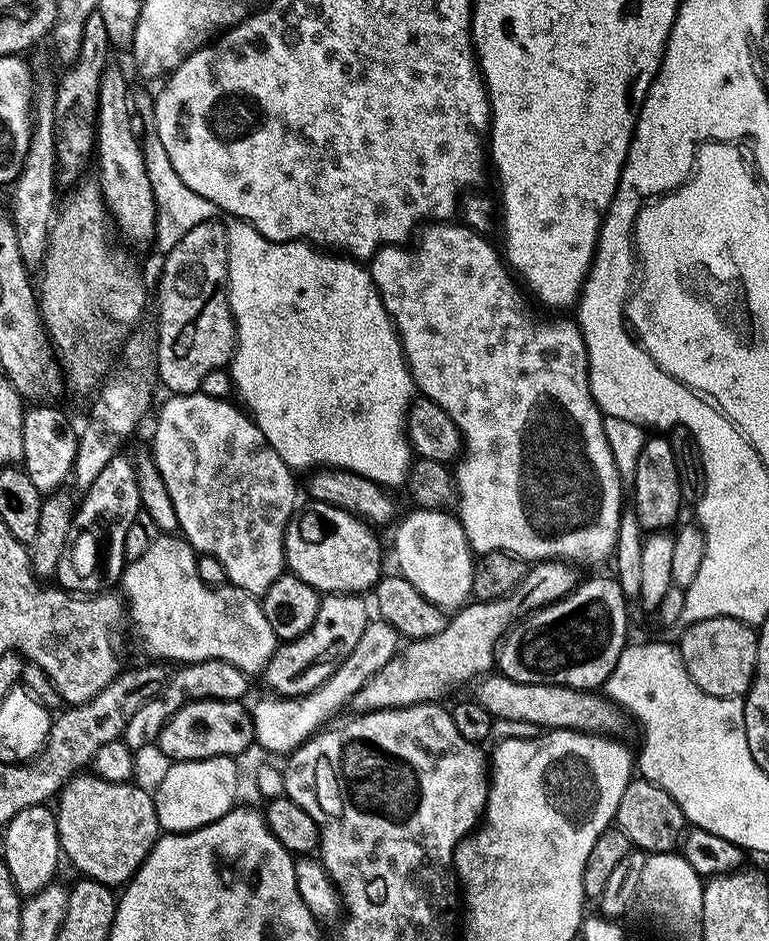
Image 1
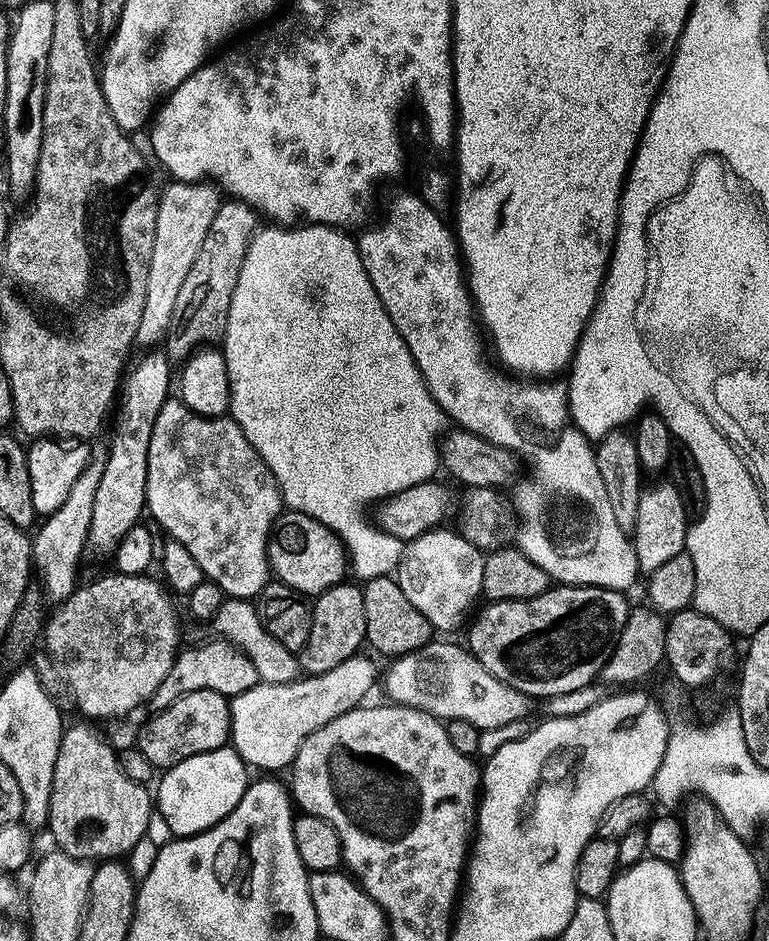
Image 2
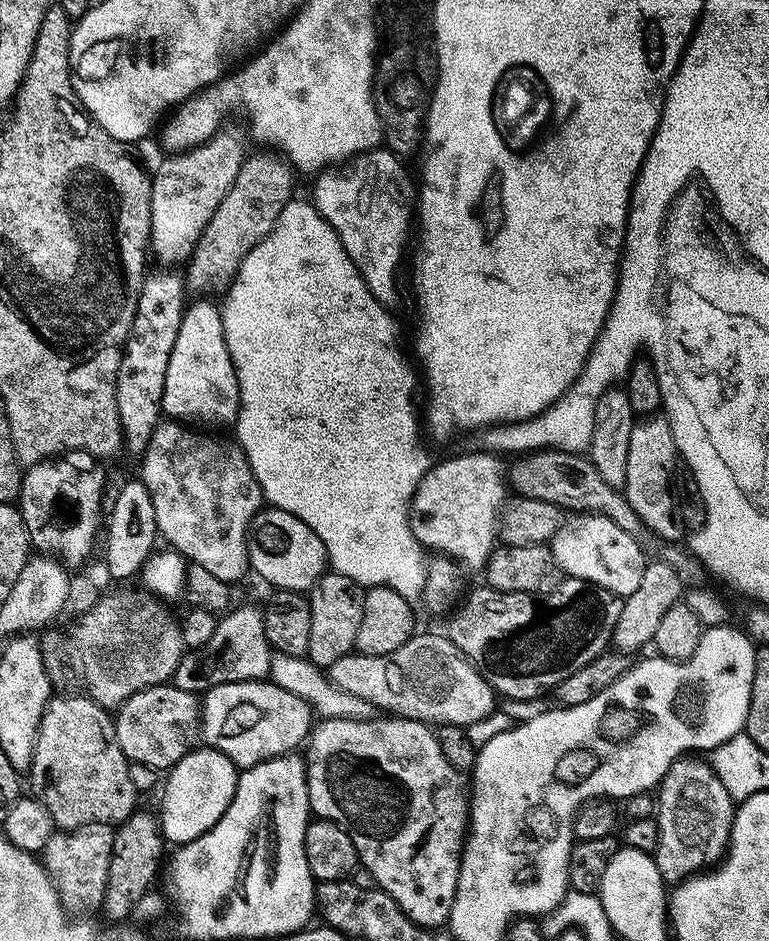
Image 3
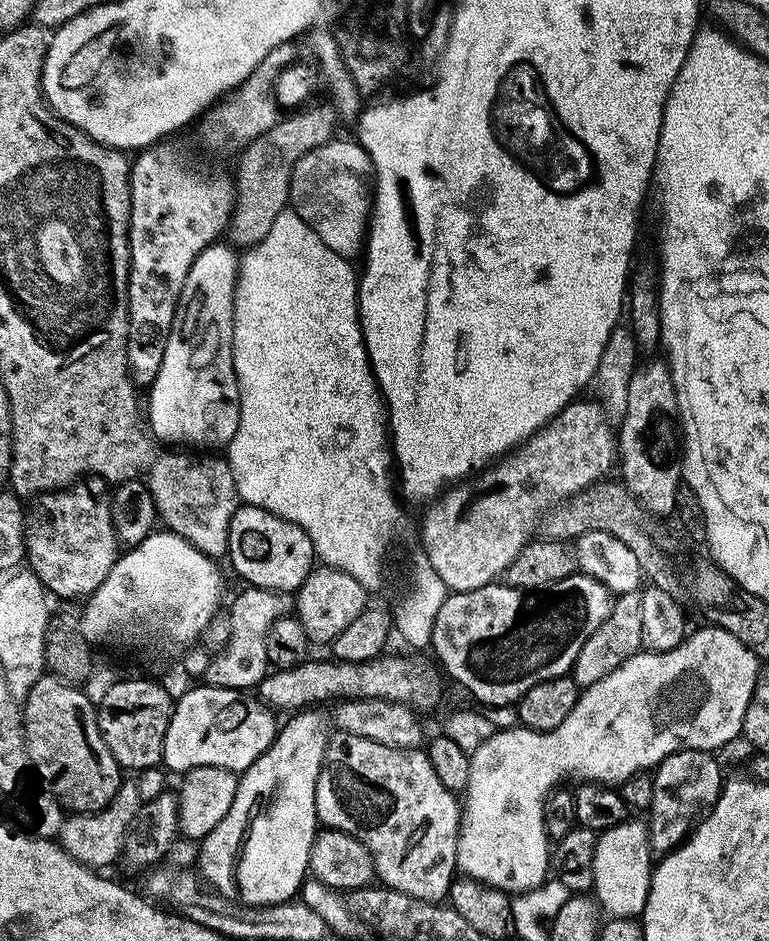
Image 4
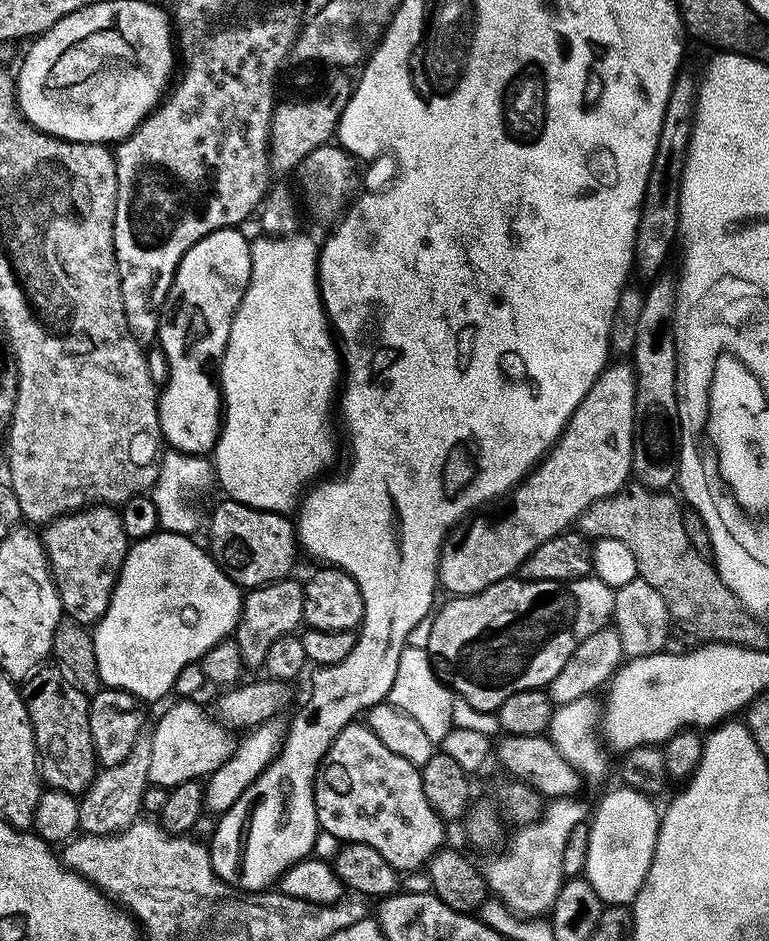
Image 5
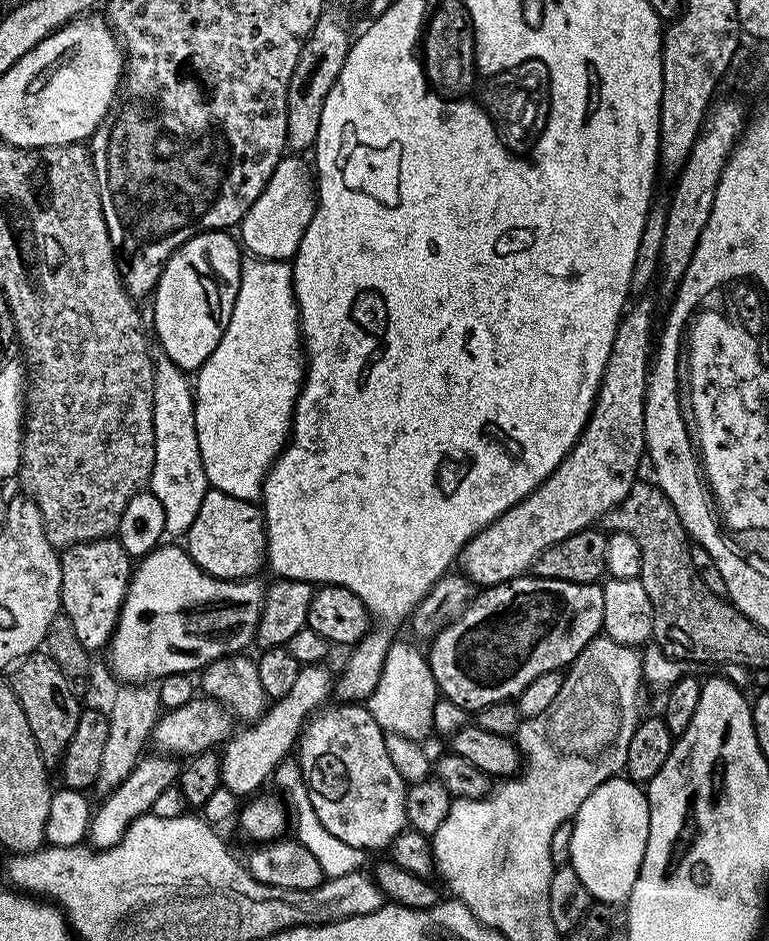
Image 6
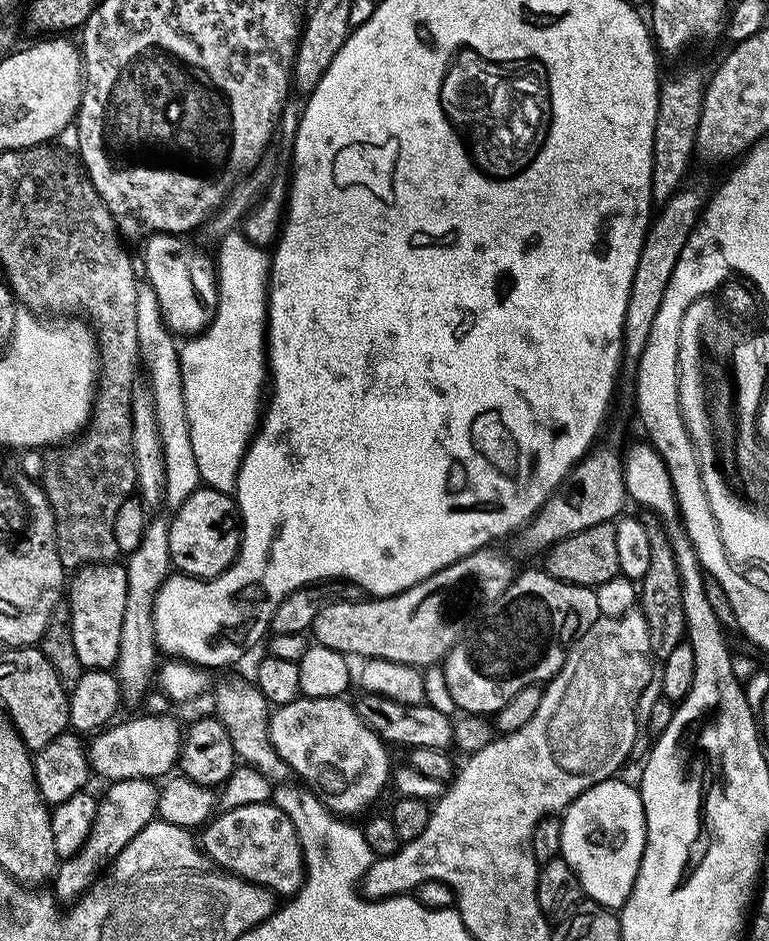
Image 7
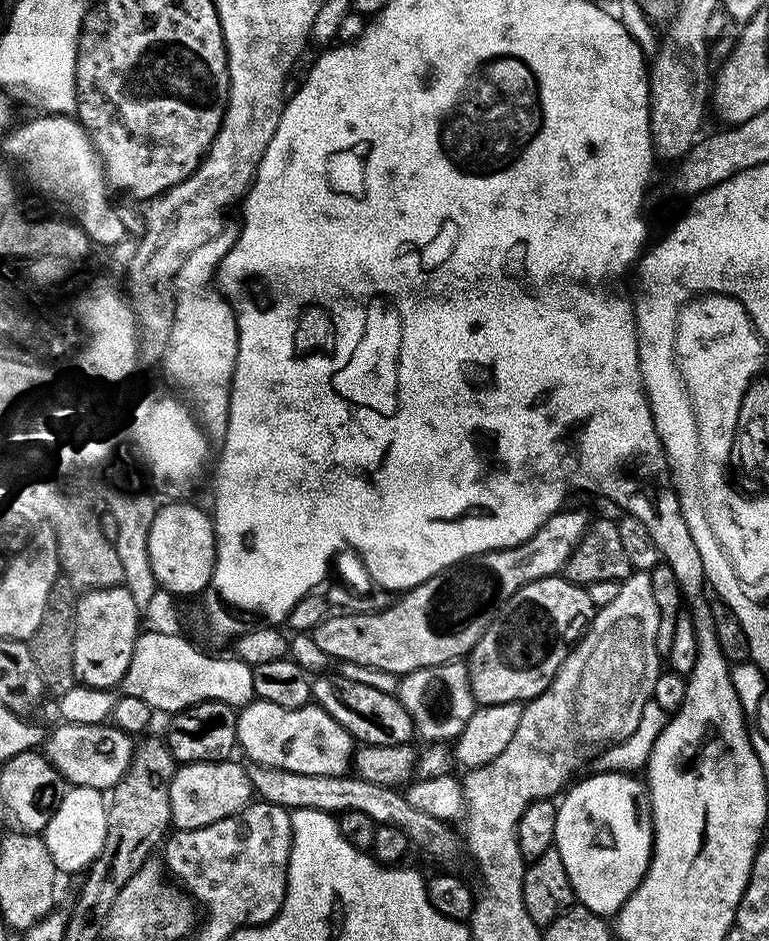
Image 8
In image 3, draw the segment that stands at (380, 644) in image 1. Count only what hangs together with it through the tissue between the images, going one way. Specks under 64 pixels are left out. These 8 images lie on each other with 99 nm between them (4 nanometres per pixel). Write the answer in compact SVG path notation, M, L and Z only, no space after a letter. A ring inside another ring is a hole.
M267 679L226 682L209 688L202 696L200 736L209 748L221 751L240 770L253 768L275 756L286 756L307 741L314 727L314 713L298 694L282 690Z

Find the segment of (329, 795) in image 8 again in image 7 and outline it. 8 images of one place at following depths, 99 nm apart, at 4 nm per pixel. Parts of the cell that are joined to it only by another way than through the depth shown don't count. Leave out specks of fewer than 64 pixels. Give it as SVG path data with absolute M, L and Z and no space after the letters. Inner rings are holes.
M248 679L222 683L214 694L214 708L216 718L226 726L231 745L243 763L253 766L274 784L287 783L287 779L293 777L292 768L281 759L269 740L270 705L253 681Z

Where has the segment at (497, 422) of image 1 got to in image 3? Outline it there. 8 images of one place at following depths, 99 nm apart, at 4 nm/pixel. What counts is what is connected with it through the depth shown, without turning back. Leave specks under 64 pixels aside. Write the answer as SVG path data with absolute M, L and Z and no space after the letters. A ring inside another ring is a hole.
M387 146L371 148L361 156L353 156L351 160L333 166L317 175L312 184L310 203L319 210L322 218L334 226L346 254L354 262L354 266L362 274L370 294L379 304L392 306L400 296L400 288L396 285L396 275L400 272L400 263L404 260L404 247L408 244L408 231L414 228L414 212L408 209L403 192L408 188L408 172L404 169L405 161ZM581 512L569 517L561 523L550 541L554 558L565 577L596 584L621 598L634 594L646 567L645 549L641 544L605 516Z

